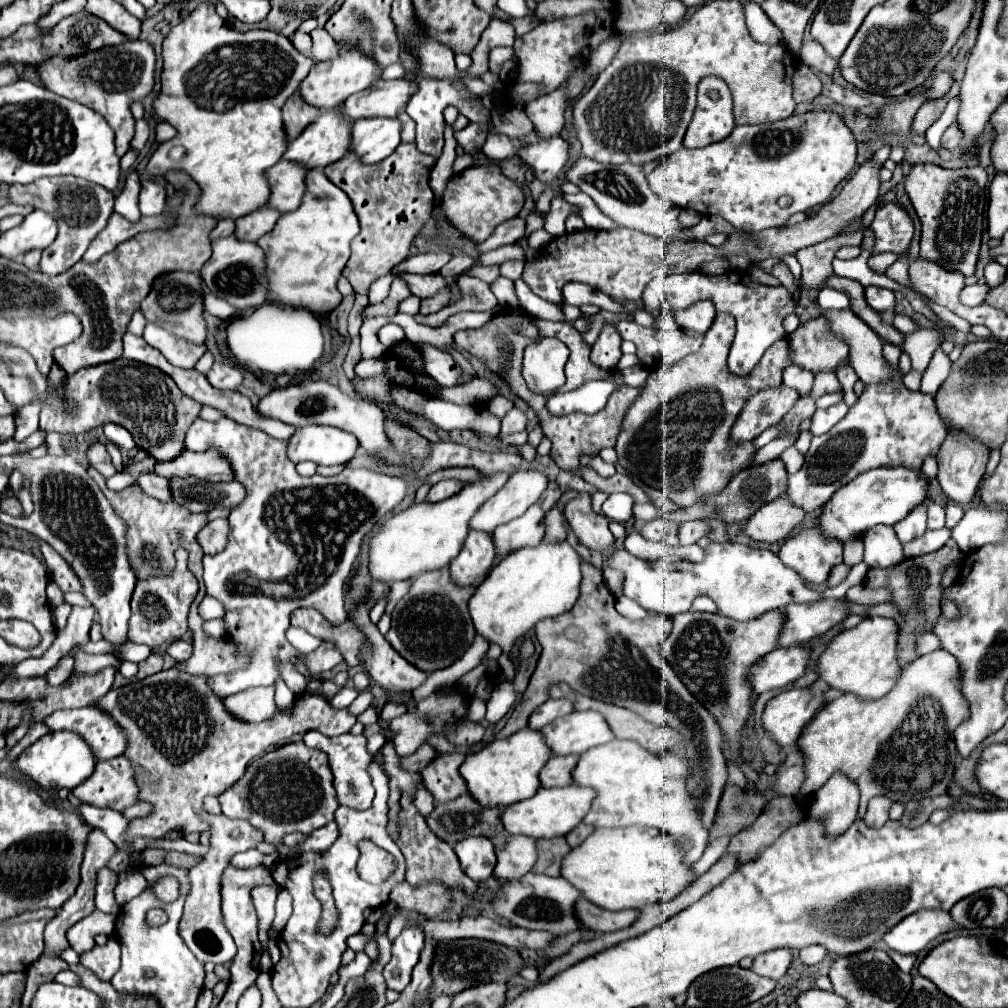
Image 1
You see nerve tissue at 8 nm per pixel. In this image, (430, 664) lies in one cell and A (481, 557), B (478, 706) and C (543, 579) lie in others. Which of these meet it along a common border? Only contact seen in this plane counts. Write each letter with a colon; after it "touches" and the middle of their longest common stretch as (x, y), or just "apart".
A: touches (458, 583)
B: apart
C: touches (469, 611)

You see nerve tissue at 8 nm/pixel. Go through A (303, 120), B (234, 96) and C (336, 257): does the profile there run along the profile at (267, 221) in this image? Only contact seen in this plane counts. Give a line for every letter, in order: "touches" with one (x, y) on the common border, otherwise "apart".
A: apart
B: touches (251, 211)
C: touches (271, 229)

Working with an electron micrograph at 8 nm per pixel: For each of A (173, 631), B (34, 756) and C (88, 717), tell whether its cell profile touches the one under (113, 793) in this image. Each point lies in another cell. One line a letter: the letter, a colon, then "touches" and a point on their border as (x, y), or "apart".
A: apart
B: touches (86, 778)
C: touches (110, 758)

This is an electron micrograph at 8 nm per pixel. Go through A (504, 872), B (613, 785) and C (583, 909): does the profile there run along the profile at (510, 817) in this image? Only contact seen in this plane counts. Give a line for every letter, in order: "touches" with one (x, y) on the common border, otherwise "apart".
A: touches (523, 835)
B: touches (592, 800)
C: apart

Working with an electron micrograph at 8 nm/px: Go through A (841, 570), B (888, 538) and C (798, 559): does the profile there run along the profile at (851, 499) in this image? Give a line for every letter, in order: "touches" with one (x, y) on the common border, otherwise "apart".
A: apart
B: touches (876, 526)
C: touches (828, 536)

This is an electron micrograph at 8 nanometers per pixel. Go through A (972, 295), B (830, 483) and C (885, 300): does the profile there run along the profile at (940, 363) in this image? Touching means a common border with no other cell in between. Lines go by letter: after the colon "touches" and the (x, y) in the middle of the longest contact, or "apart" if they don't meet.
A: apart
B: touches (926, 393)
C: apart

